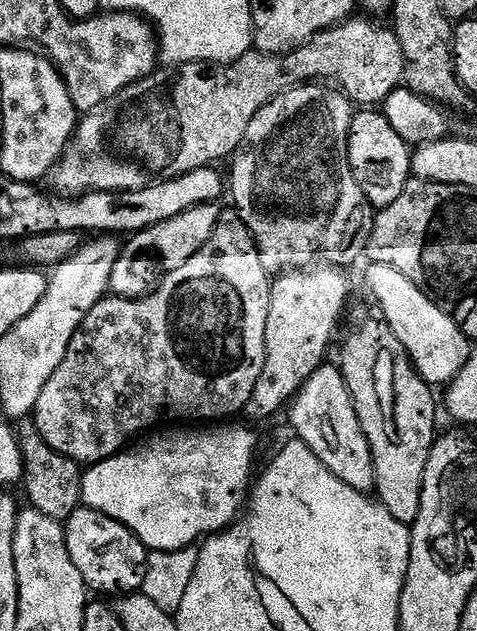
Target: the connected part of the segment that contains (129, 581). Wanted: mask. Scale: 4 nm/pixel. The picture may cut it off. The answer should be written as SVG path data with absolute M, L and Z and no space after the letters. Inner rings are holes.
M80 507L64 522L64 528L68 555L72 555L72 563L76 563L76 571L80 571L87 590L95 589L98 595L129 595L141 590L148 550L128 527L100 511Z

